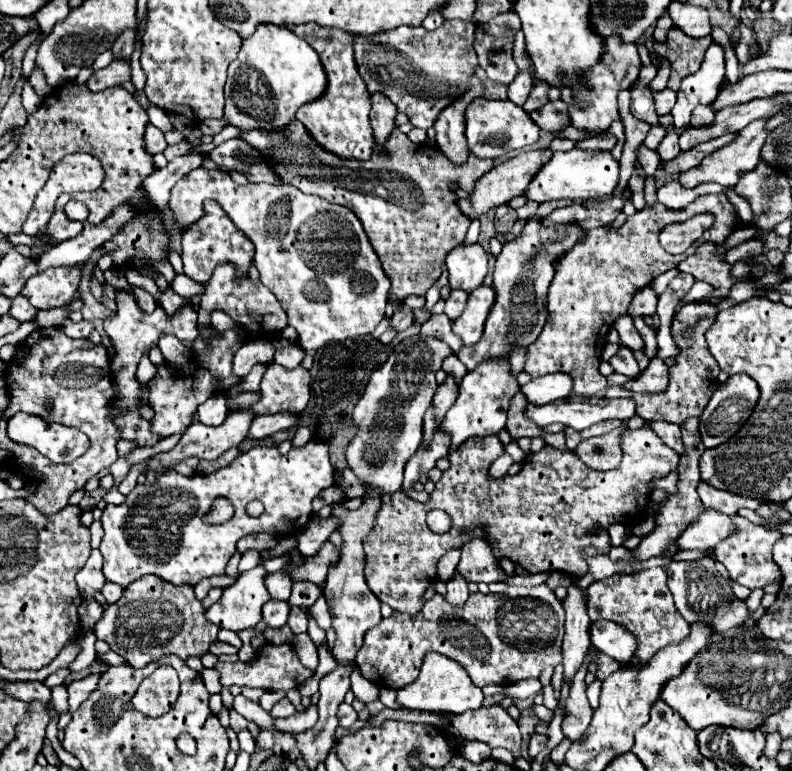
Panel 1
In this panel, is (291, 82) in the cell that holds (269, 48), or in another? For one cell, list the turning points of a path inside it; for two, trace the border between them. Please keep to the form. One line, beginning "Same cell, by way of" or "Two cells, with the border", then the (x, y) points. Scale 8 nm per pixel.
Same cell, by way of (277, 63)

